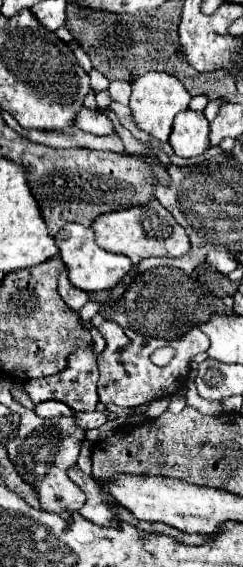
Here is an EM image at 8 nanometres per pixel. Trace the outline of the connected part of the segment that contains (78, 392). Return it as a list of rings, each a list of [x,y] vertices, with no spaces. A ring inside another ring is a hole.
[[[93,347],[89,349],[77,349],[71,357],[69,357],[69,365],[65,371],[53,375],[53,377],[43,377],[43,379],[35,379],[35,381],[27,381],[25,389],[29,393],[29,397],[33,399],[33,403],[43,403],[43,401],[61,401],[67,407],[73,409],[73,413],[77,411],[95,411],[99,399],[97,399],[97,359],[95,359],[95,351]]]

